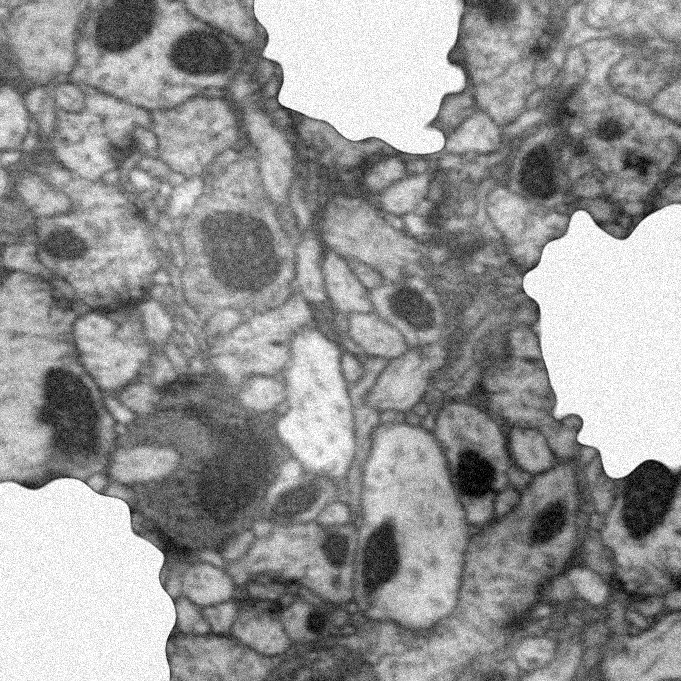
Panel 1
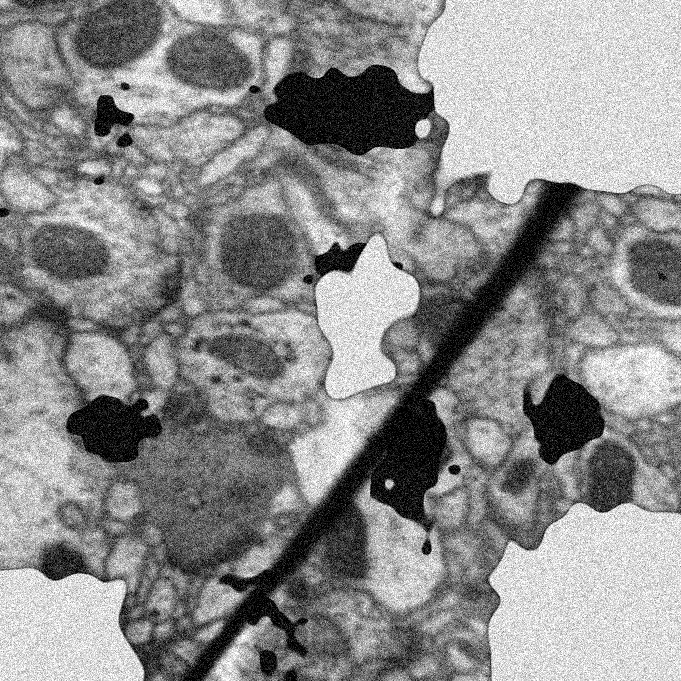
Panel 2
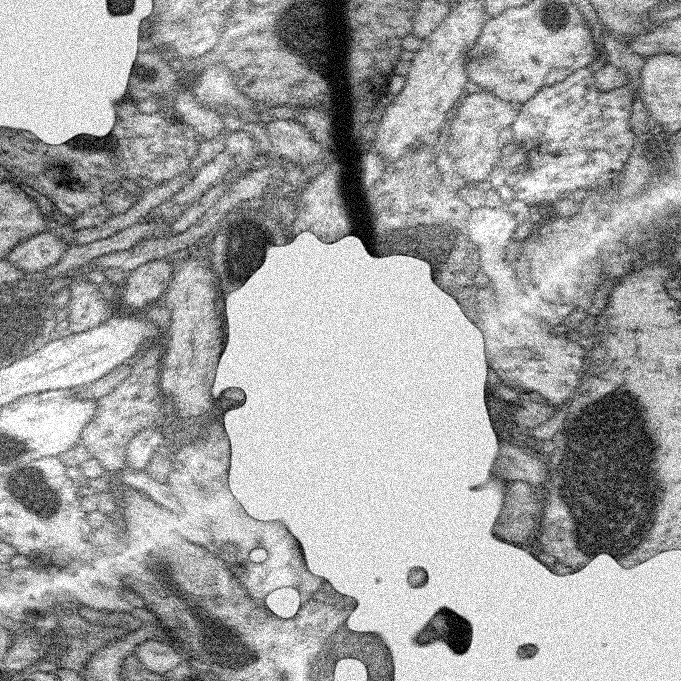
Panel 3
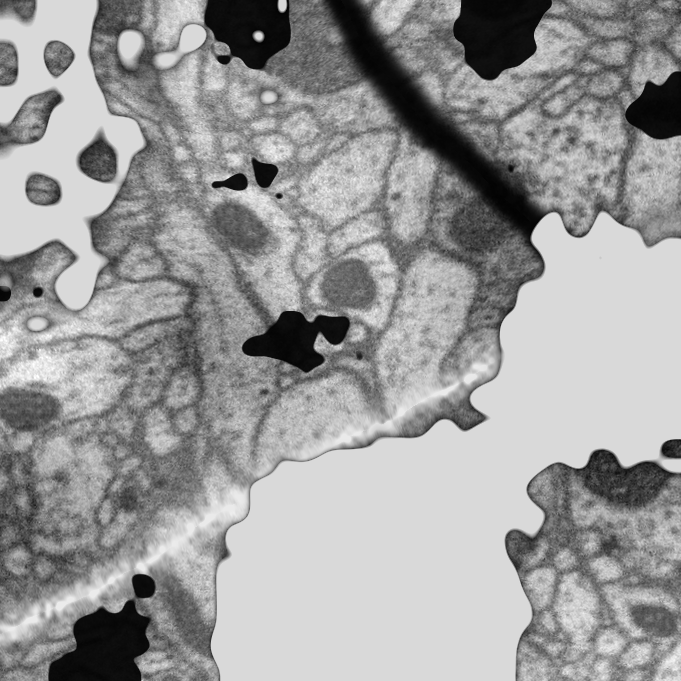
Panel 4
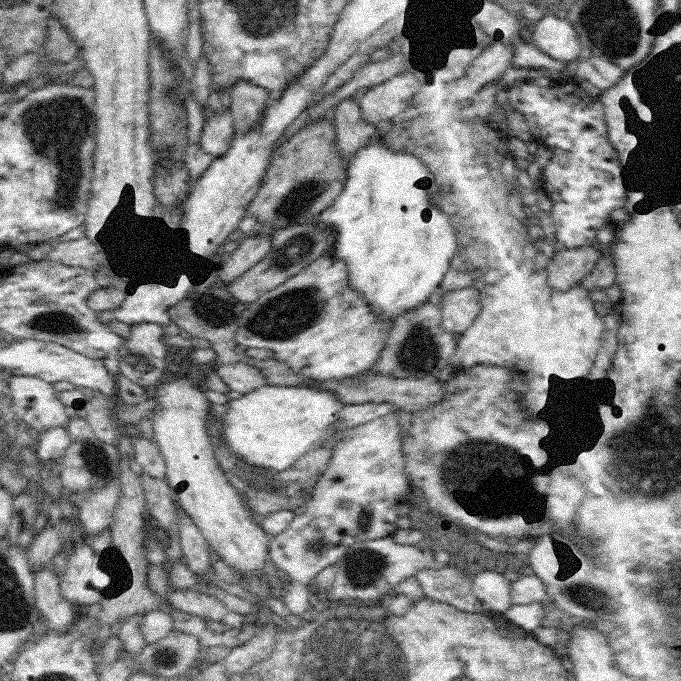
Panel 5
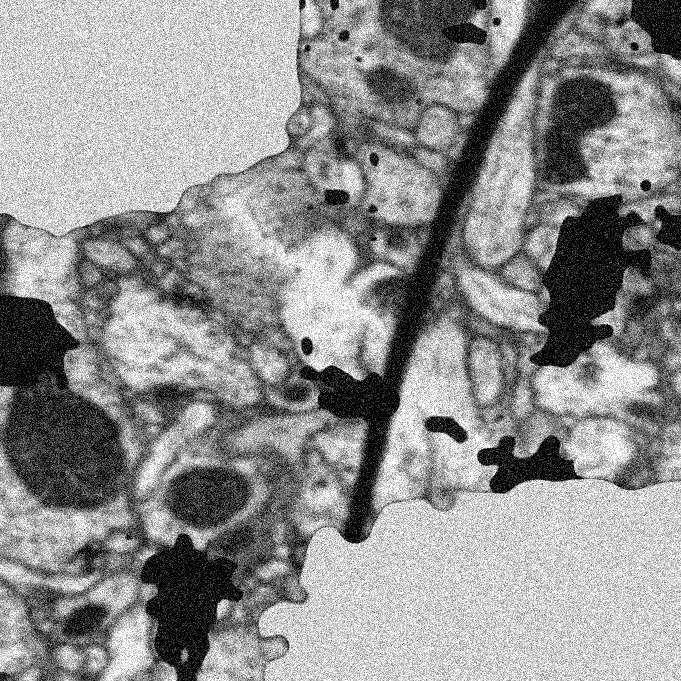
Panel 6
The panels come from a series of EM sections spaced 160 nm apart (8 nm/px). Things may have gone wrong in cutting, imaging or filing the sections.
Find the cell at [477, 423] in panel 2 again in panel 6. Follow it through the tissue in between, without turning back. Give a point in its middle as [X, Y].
[485, 356]

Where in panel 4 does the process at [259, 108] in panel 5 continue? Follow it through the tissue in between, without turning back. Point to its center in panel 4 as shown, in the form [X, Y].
[298, 124]

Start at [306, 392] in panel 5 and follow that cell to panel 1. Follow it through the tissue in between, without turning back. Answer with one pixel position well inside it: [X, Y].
[410, 541]

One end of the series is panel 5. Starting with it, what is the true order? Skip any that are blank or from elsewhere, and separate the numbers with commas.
5, 6, 4, 3, 1, 2

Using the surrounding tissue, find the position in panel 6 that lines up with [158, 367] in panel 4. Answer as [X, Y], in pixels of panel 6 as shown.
[511, 376]

